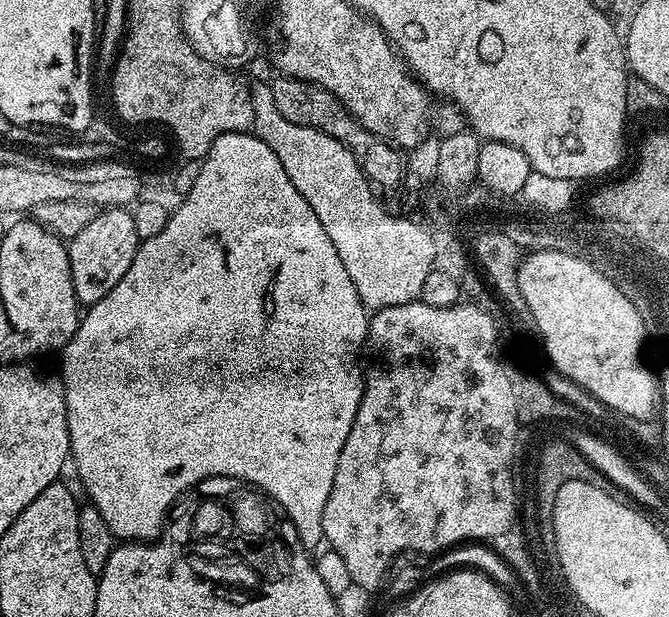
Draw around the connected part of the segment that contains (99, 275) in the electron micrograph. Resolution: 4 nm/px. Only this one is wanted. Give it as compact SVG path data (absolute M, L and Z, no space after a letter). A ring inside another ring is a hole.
M127 207L97 211L96 217L66 244L77 301L81 305L91 306L106 298L106 294L122 282L122 274L130 270L141 243L134 230L134 218Z

